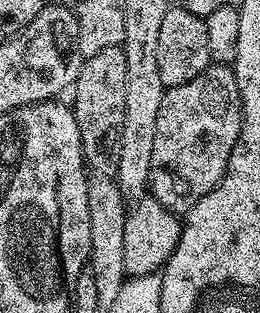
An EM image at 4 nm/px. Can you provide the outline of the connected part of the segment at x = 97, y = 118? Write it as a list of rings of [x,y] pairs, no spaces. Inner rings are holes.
[[[122,45],[105,47],[86,58],[73,86],[73,108],[86,168],[100,177],[114,178],[121,163],[121,131],[125,123],[125,51]]]

